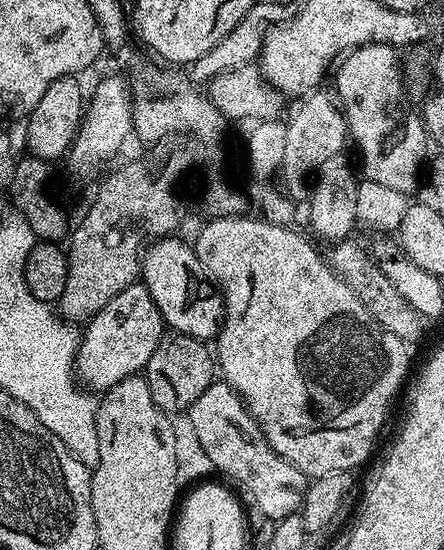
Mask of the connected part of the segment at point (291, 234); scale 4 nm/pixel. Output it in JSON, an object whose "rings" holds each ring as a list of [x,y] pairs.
{"rings":[[[260,216],[248,217],[214,218],[205,221],[205,226],[201,228],[196,242],[194,241],[198,260],[218,287],[220,295],[224,297],[222,325],[220,333],[214,339],[214,358],[218,363],[219,377],[240,395],[246,409],[252,413],[252,419],[262,428],[270,446],[280,456],[290,460],[290,464],[294,464],[294,468],[298,468],[309,479],[326,476],[326,472],[355,471],[356,466],[363,467],[373,457],[372,449],[376,446],[376,437],[379,436],[380,429],[388,418],[388,405],[391,404],[392,397],[399,392],[400,385],[408,374],[409,347],[402,340],[398,340],[398,336],[386,332],[373,320],[370,312],[366,312],[362,300],[358,300],[358,296],[354,296],[351,288],[328,267],[325,257],[319,254],[298,231],[291,230],[291,225],[265,222]]]}

